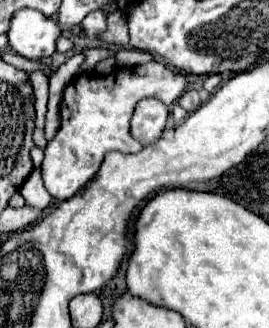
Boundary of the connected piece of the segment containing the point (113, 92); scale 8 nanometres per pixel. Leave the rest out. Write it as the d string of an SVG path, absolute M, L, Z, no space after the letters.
M154 60L136 66L136 70L116 68L116 72L106 78L80 74L74 82L70 82L60 104L60 130L44 150L42 180L48 194L56 200L68 200L98 172L108 152L140 152L142 144L130 134L130 118L136 102L142 98L158 98L170 106L184 94L186 82L184 74Z

